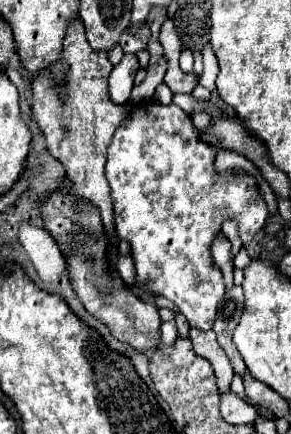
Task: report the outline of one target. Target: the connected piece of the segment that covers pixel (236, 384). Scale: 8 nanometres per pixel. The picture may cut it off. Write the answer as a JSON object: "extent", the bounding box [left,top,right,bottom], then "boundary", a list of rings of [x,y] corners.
{"extent":[230,374,259,410],"boundary":[[[234,374],[234,378],[232,379],[230,388],[235,394],[237,394],[239,397],[241,397],[250,405],[252,405],[256,410],[259,409],[259,405],[247,397],[244,386],[243,386],[243,381],[240,375]]]}

